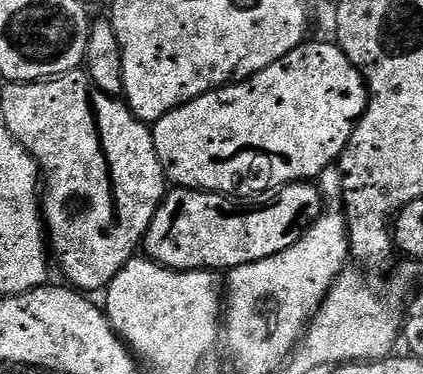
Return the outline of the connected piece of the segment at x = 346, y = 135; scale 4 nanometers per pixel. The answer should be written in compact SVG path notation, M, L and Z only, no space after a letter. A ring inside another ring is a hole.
M311 41L298 45L288 57L283 57L277 63L265 67L265 71L254 73L246 81L236 81L225 85L221 89L214 89L212 93L201 95L173 111L169 111L159 121L154 122L151 134L153 143L157 147L157 155L163 164L163 172L172 186L185 189L203 189L207 193L225 193L239 199L259 199L264 195L274 194L284 185L294 185L297 181L314 182L330 165L336 164L339 156L345 151L349 139L353 135L355 125L363 118L367 109L369 90L367 82L359 73L359 69L343 54L338 44L326 45L323 41Z

